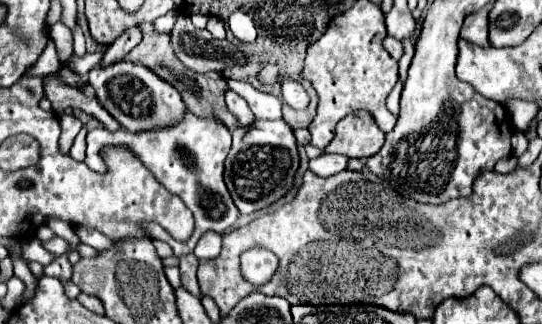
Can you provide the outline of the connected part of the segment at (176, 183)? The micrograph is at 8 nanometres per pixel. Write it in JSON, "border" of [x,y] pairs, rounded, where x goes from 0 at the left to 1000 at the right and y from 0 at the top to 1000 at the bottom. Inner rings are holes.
{"border":[[[343,343],[339,367],[321,380],[321,392],[303,392],[303,398],[284,398],[284,404],[258,404],[258,410],[240,410],[232,398],[218,398],[210,410],[196,404],[192,392],[170,398],[159,417],[159,491],[155,503],[177,528],[177,534],[196,534],[196,509],[185,485],[185,460],[196,448],[229,448],[236,454],[247,478],[262,491],[262,503],[273,515],[273,528],[321,602],[328,602],[343,639],[358,657],[358,719],[351,744],[328,750],[317,738],[299,701],[280,688],[273,701],[280,738],[295,738],[310,750],[321,769],[325,793],[351,787],[358,775],[358,756],[380,713],[399,713],[413,719],[421,701],[432,694],[439,676],[439,645],[428,627],[417,565],[413,565],[413,491],[424,466],[424,404],[413,380],[402,380],[395,361],[362,361],[351,343]]]}

